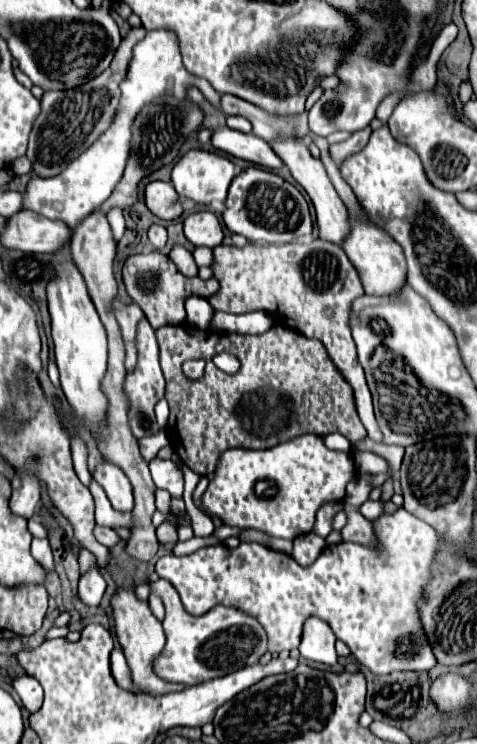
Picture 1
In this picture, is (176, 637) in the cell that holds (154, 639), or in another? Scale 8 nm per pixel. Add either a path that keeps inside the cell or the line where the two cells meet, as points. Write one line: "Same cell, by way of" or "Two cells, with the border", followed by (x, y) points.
Two cells, with the border (162, 621), (166, 642), (160, 655), (153, 660), (153, 670), (167, 682), (181, 683), (186, 686)

